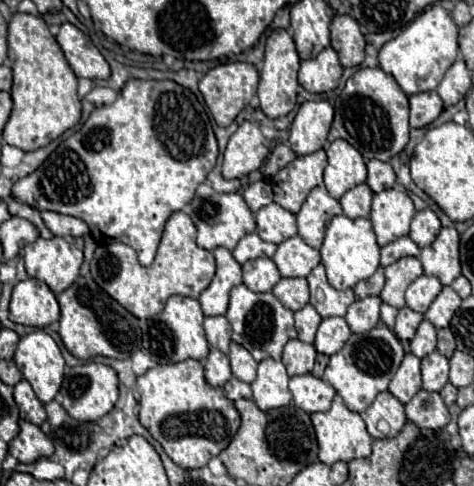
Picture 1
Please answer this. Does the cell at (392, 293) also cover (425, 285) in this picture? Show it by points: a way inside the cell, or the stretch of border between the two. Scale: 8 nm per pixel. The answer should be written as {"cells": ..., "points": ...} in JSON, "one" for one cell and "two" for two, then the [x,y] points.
{"cells":"two","points":[[406,306],[405,293],[407,287],[417,277],[424,274]]}

